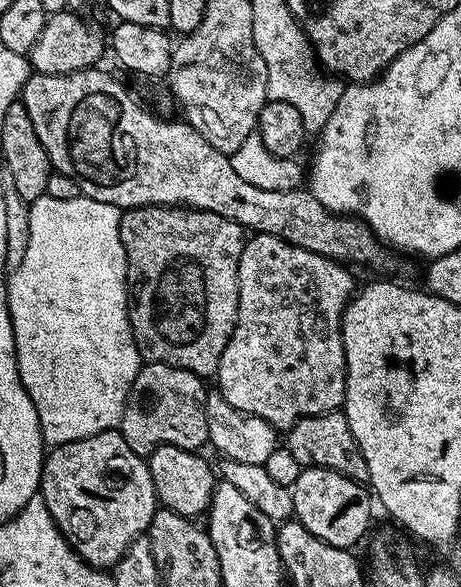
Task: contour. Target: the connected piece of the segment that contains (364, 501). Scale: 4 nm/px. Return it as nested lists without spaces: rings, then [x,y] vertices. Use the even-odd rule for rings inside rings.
[[[304,468],[298,474],[298,482],[292,484],[291,490],[295,519],[306,530],[310,530],[310,534],[322,538],[322,542],[352,550],[364,535],[369,535],[368,523],[372,520],[374,500],[361,481],[346,478],[334,470]]]

